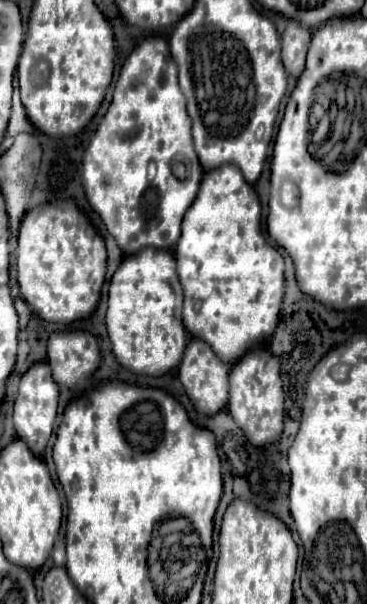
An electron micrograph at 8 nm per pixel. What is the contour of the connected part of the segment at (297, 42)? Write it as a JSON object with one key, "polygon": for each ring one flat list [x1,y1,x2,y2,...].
{"polygon":[[287,21,287,29,281,37,281,61,287,75,299,79,305,69,305,59,309,51,309,39,313,31,299,25,297,21]]}

